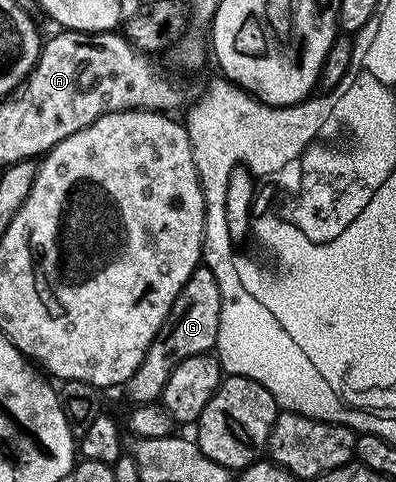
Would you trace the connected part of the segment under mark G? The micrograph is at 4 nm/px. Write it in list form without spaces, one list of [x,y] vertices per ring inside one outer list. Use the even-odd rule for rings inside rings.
[[[200,266],[191,274],[188,282],[184,282],[176,302],[172,302],[172,310],[162,323],[152,346],[148,346],[144,362],[140,362],[140,366],[136,366],[136,374],[126,380],[124,391],[131,405],[159,403],[172,370],[176,370],[176,366],[180,366],[184,358],[210,352],[217,345],[221,309],[222,299],[216,274],[212,274],[210,268]]]

